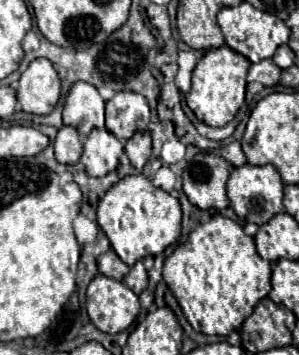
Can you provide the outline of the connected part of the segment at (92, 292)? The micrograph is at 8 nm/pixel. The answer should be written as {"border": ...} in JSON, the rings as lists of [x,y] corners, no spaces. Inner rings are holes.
{"border":[[[98,274],[86,290],[86,310],[98,330],[118,334],[136,320],[140,300],[126,284]]]}

